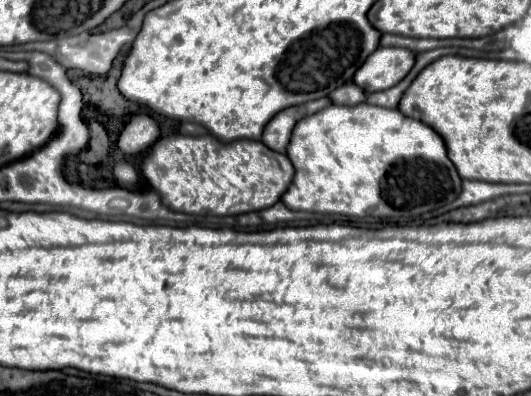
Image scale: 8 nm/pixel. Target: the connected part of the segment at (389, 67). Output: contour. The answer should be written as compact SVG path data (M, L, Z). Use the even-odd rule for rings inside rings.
M378 48L358 68L354 82L364 92L378 92L396 86L414 66L416 54L408 48Z

